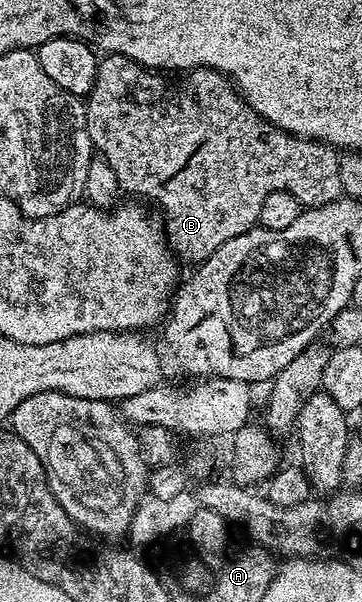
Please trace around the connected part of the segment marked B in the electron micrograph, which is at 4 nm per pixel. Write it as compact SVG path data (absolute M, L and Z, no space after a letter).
M107 53L99 59L95 84L85 97L85 106L87 109L87 132L91 138L92 148L98 154L103 155L105 161L109 161L113 173L117 173L120 188L126 194L127 191L131 194L128 196L138 197L148 204L159 202L159 207L163 210L161 223L165 228L167 242L171 250L175 252L180 260L186 261L188 259L191 265L202 263L217 249L221 249L221 245L225 245L225 241L250 231L252 227L256 226L261 213L261 201L265 201L265 197L269 197L269 193L277 193L278 191L295 193L297 201L302 203L304 208L308 208L314 207L320 202L321 196L315 192L319 187L319 183L323 187L331 186L335 193L342 192L340 170L338 168L340 152L336 148L332 147L330 143L318 143L316 139L303 139L300 135L291 135L287 131L281 130L280 127L273 126L268 119L262 119L247 104L247 100L239 94L235 84L220 71L213 71L210 67L197 67L193 71L176 75L156 73L154 70L142 67L140 63L134 63L129 57L118 53Z

